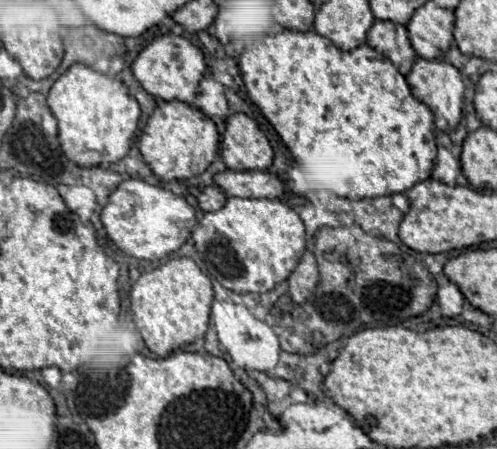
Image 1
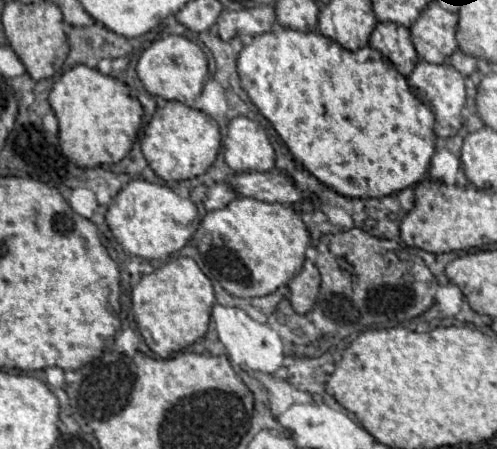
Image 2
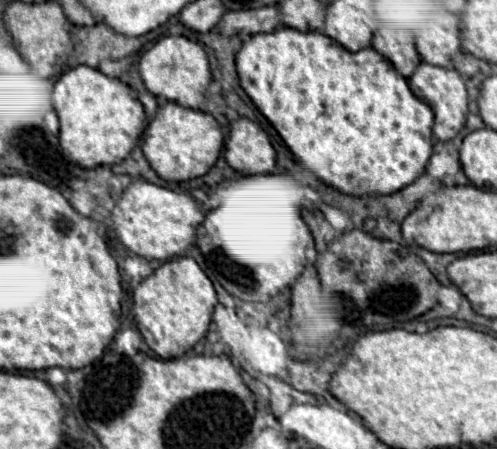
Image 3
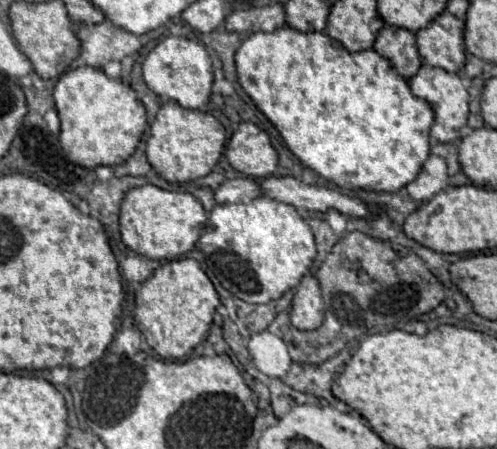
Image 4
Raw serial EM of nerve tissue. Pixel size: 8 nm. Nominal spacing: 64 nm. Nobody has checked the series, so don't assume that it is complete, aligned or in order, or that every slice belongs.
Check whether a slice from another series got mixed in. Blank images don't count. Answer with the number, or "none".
none

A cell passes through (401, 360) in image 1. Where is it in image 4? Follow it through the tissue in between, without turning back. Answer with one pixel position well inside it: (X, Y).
(457, 390)

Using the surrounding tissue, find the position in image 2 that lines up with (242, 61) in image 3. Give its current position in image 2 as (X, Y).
(242, 61)

